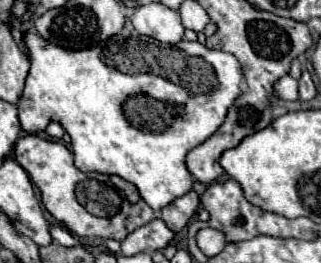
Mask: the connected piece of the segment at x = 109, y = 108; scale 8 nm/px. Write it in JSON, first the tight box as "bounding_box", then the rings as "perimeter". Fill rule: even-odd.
{"bounding_box":[17,32,243,210],"perimeter":[[[27,32],[23,40],[31,54],[31,70],[17,104],[25,132],[43,132],[51,120],[57,120],[71,136],[75,166],[81,172],[121,176],[137,186],[141,200],[153,210],[165,208],[193,188],[195,178],[185,166],[185,156],[217,132],[229,106],[241,94],[243,72],[235,56],[221,50],[207,50],[203,44],[187,40],[169,46],[155,40],[139,42],[137,38],[127,38],[125,44],[123,40],[105,42],[103,48],[95,46],[79,52],[53,46],[37,32]]]}

